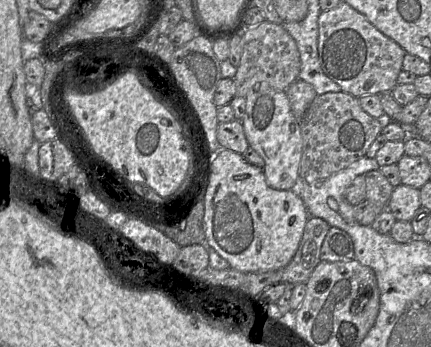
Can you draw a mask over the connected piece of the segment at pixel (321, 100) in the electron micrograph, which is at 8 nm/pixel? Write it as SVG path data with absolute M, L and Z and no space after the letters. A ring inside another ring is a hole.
M327 92L317 95L301 120L302 157L300 161L300 179L308 183L314 183L330 177L363 158L371 144L381 134L383 127L390 122L394 121L391 121L388 115L377 119L367 114L359 104L358 98L349 93Z

